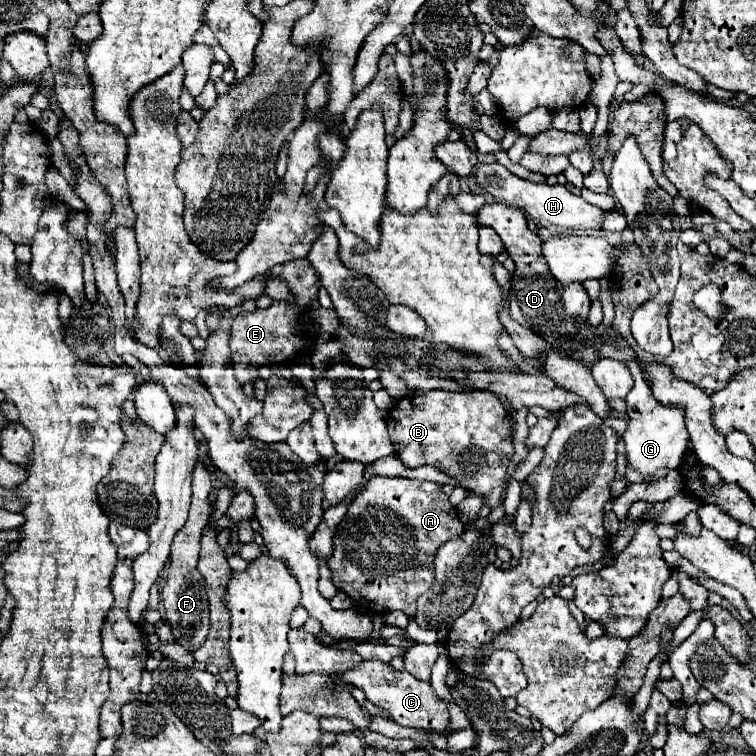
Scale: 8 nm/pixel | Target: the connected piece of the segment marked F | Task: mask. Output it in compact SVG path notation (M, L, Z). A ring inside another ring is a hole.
M203 462L193 470L193 500L189 508L189 518L185 526L177 532L173 546L171 546L171 560L167 570L167 582L161 590L161 602L165 610L165 622L171 624L171 632L177 644L181 644L185 650L195 652L193 648L201 646L207 640L209 632L209 604L207 604L207 592L205 592L205 580L197 572L197 560L199 560L199 542L201 542L201 530L209 522L211 506L209 506L209 490L211 490L211 478L205 470ZM195 642L195 644L193 644Z

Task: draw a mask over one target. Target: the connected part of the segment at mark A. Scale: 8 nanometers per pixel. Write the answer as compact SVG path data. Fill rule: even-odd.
M373 478L349 504L345 518L339 522L333 534L333 552L329 568L333 572L333 584L339 592L345 592L361 608L383 614L401 610L407 616L417 614L417 598L429 590L433 578L433 552L447 540L457 538L464 527L457 510L435 482L421 482L409 478ZM377 556L387 558L391 564L377 564Z

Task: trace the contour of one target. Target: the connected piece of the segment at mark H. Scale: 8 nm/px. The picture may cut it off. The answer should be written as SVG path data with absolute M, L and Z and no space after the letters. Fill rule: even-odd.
M497 162L495 164L477 164L477 182L495 200L507 202L507 204L527 212L539 226L553 230L553 232L559 232L559 234L571 234L577 230L601 230L601 224L607 216L605 210L591 206L581 196L571 194L561 184L549 186L549 184L535 184L535 182L517 178L505 166L501 166Z

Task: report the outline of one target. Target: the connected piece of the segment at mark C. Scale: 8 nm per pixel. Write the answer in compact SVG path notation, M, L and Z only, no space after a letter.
M363 660L353 670L339 674L339 680L343 680L345 684L349 684L353 688L363 690L369 702L387 710L389 716L393 718L393 722L397 722L401 726L415 728L415 730L435 730L435 732L451 730L447 702L437 698L437 694L433 692L429 682L413 678L407 670L395 670L389 664L379 662L379 660Z

